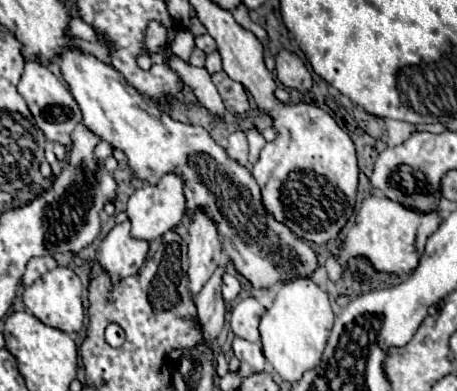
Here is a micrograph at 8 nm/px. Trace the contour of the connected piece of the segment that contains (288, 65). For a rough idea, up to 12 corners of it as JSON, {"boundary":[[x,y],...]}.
{"boundary":[[287,51],[275,57],[277,79],[289,91],[309,91],[311,73]]}

